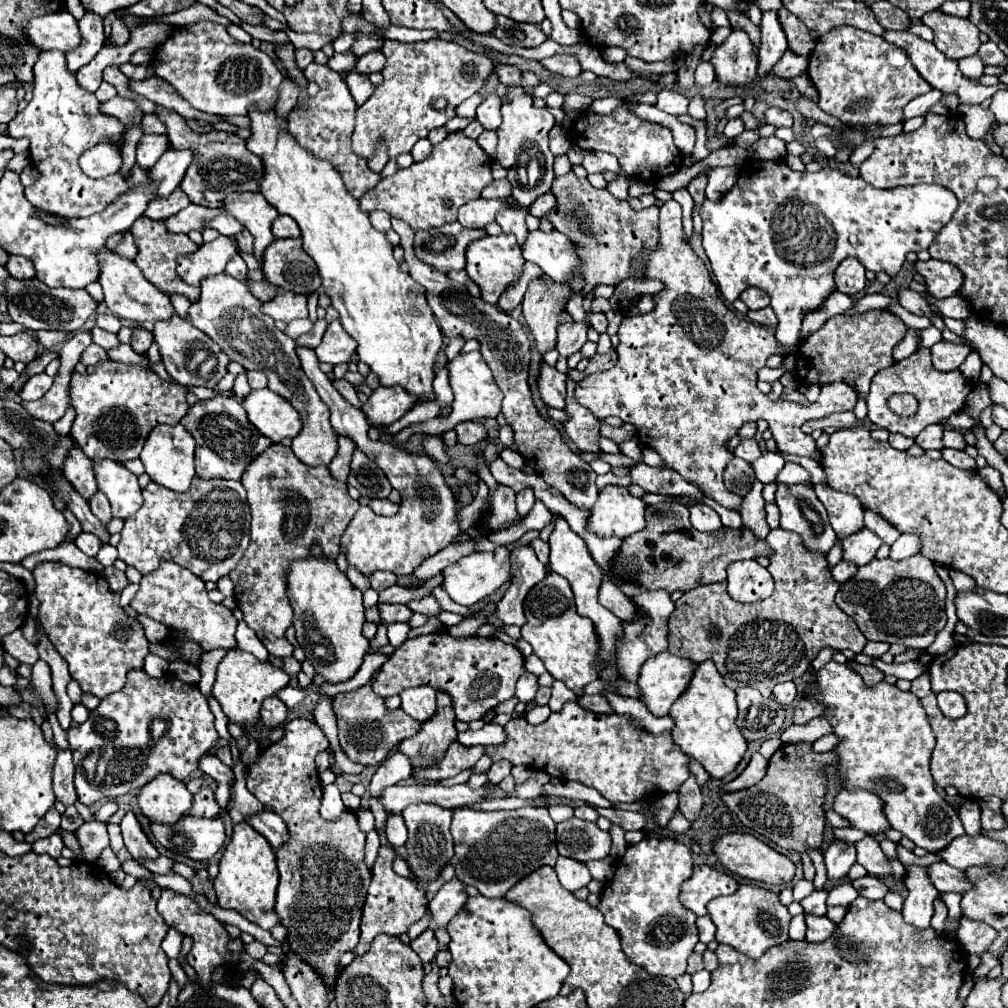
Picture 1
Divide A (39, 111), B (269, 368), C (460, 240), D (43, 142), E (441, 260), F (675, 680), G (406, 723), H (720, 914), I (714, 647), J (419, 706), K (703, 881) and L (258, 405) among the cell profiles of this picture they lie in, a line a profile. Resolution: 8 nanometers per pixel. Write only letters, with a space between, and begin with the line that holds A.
A D
B
C E
F
G
H
I
J
K
L

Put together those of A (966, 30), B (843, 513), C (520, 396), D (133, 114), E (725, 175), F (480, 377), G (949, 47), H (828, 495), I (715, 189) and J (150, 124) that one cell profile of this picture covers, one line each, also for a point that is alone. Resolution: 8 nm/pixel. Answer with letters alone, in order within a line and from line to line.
A G
B H
C
D
E I
F
J

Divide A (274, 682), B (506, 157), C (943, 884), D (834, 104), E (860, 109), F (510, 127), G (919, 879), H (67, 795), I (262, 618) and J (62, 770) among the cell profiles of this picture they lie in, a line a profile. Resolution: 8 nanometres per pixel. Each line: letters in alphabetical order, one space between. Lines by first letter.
A
B F
C
D E
G
H J
I

